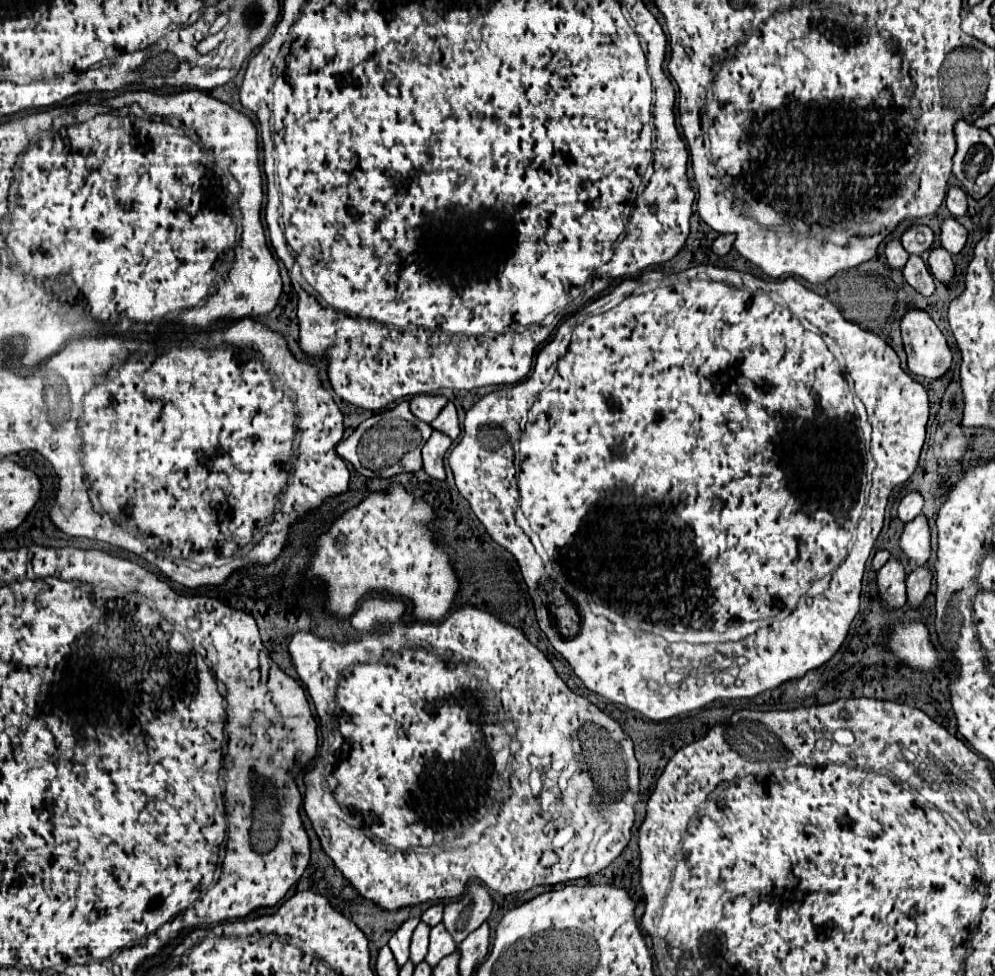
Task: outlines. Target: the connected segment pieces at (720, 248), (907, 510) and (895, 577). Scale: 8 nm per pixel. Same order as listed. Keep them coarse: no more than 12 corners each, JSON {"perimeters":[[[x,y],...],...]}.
{"perimeters":[[[722,234],[714,240],[712,250],[718,256],[732,248],[736,236]],[[908,492],[898,506],[898,518],[910,522],[924,506],[920,492]],[[892,556],[878,570],[878,592],[888,608],[906,604],[906,572]]]}

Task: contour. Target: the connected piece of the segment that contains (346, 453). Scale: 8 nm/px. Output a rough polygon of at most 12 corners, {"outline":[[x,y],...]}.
{"outline":[[410,404],[364,420],[336,452],[366,478],[422,468],[432,426]]}

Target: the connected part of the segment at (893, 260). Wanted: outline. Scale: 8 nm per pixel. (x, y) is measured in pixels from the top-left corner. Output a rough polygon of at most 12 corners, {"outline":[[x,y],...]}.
{"outline":[[890,240],[884,248],[890,268],[904,268],[908,252],[900,240]]}

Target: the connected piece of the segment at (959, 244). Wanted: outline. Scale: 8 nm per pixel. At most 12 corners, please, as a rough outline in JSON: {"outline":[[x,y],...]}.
{"outline":[[948,216],[940,224],[940,244],[958,254],[966,244],[966,228]]}

